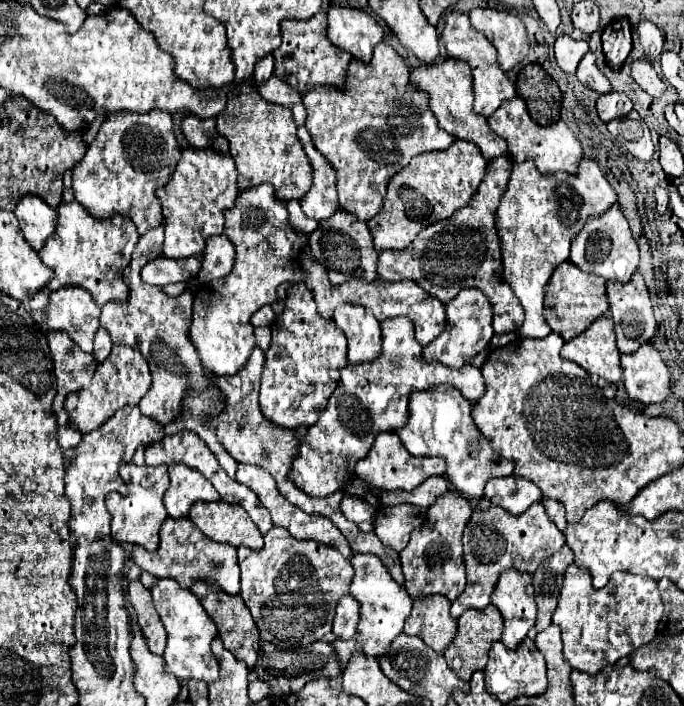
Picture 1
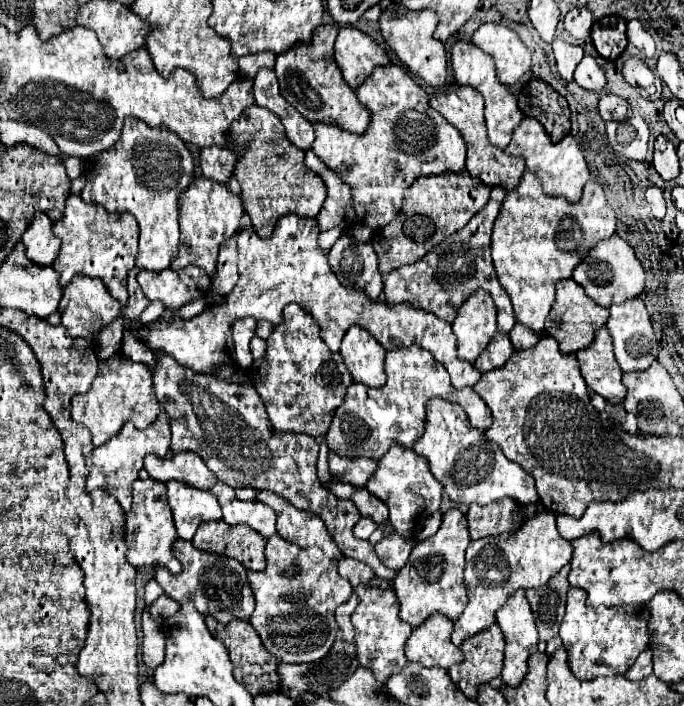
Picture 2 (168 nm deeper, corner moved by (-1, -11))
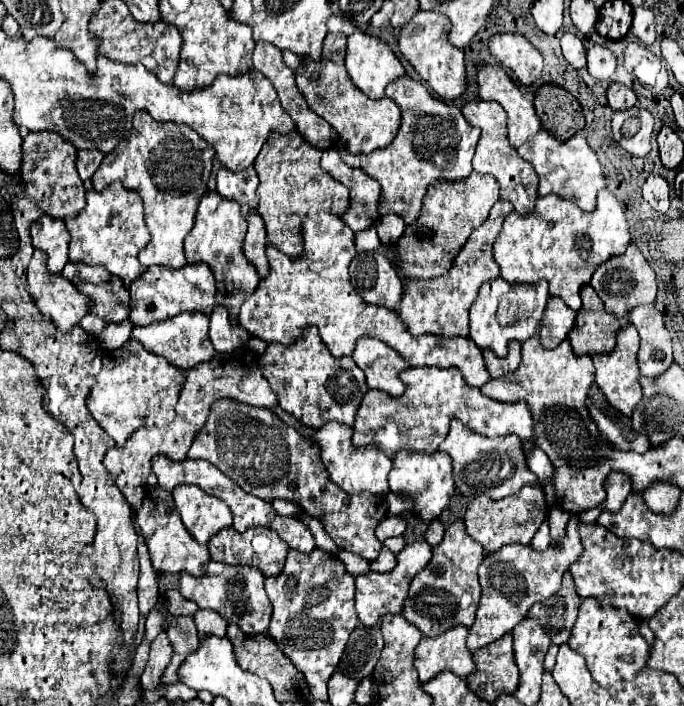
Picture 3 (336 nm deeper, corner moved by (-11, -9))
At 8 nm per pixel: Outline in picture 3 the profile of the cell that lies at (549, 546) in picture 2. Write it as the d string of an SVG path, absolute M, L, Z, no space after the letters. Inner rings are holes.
M569 520L567 536L559 546L549 546L545 552L535 552L531 546L503 546L501 552L493 556L485 556L479 566L479 582L483 588L481 604L477 608L475 624L469 628L467 648L471 652L499 640L503 634L511 632L515 624L519 624L535 602L547 600L551 594L559 592L561 578L569 570L569 566L581 556L583 544L577 534L577 520Z

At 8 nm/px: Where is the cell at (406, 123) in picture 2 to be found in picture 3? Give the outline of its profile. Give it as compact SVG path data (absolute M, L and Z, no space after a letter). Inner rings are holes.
M409 76L391 82L385 96L401 108L401 128L395 140L387 148L369 154L349 154L339 144L339 154L345 164L363 170L381 184L381 216L393 212L411 224L419 218L423 198L435 180L463 180L471 174L479 130L467 124L457 106L431 96L421 82L411 80Z

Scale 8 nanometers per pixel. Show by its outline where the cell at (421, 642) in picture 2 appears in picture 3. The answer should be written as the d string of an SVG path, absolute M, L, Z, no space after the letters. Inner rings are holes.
M455 626L437 638L421 638L415 650L415 670L419 672L419 682L429 682L437 674L449 670L459 678L467 678L475 672L475 662L465 646L467 628Z

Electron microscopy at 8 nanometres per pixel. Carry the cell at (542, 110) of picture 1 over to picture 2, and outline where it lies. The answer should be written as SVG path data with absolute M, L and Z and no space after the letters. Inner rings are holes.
M539 78L529 80L519 94L519 108L525 116L539 120L553 142L559 142L569 134L571 112L567 100L557 94L547 82Z

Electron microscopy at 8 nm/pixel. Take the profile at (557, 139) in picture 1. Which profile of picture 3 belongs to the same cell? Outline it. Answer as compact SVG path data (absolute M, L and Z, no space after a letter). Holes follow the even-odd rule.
M541 130L535 138L517 148L517 154L535 168L539 176L539 196L557 194L559 198L575 202L585 212L595 210L595 198L597 192L605 188L605 176L601 172L597 154L587 146L587 140L581 132L567 142L559 142L551 134L547 134L547 130Z

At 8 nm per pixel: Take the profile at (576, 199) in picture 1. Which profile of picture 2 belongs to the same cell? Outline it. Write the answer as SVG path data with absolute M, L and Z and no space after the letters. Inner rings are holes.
M527 170L521 178L521 184L511 192L507 192L507 198L495 220L491 236L491 254L495 272L501 286L505 288L505 292L513 302L517 322L527 324L529 330L541 334L545 330L549 310L555 304L555 284L563 278L571 278L573 268L589 254L589 250L599 240L605 240L615 234L615 226L617 226L615 212L607 204L603 188L597 180L589 180L583 188L583 198L577 204L569 204L569 200L563 200L563 196L545 196L537 176L533 176L533 172Z

